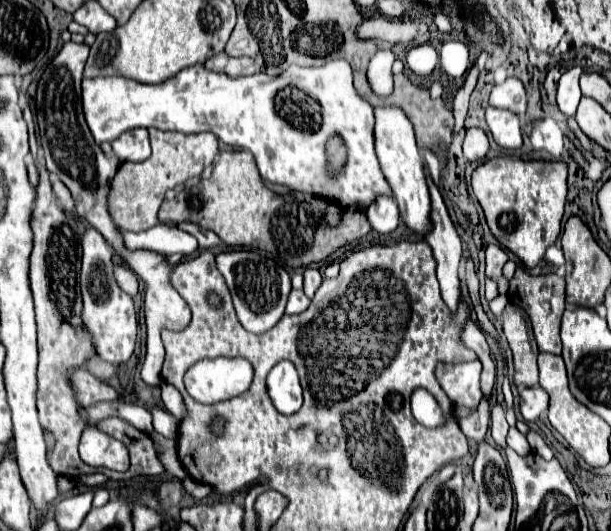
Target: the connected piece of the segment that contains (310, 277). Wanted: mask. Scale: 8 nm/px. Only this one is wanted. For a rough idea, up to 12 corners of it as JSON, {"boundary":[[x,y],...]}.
{"boundary":[[313,267],[305,269],[305,295],[313,299],[321,285],[321,273]]}

